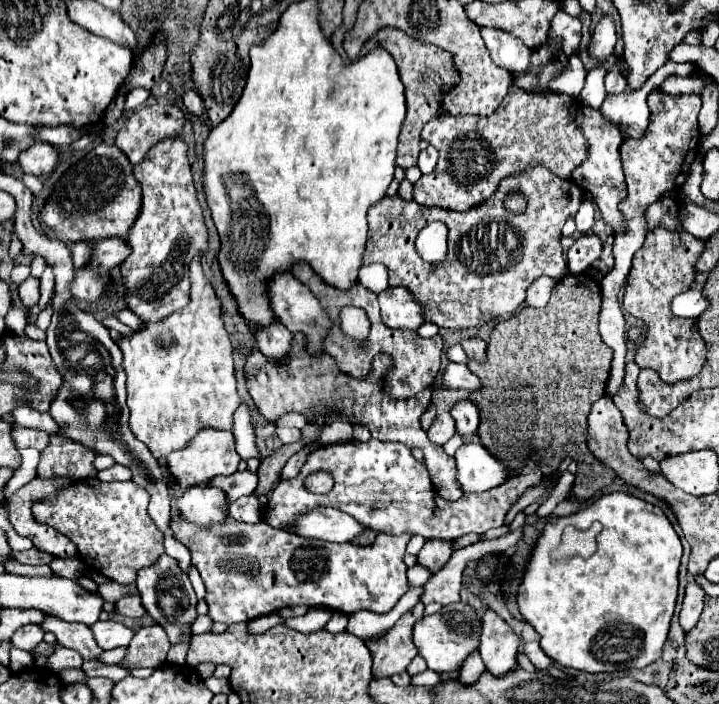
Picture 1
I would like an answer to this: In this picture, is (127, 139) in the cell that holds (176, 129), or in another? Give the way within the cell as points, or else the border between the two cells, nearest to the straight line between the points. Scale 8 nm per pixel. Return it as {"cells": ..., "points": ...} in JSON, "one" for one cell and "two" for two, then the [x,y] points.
{"cells":"one","points":[[143,128],[135,133]]}

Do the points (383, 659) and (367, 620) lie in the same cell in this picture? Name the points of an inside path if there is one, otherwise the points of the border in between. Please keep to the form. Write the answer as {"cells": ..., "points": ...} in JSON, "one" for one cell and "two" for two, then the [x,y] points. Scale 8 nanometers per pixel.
{"cells":"two","points":[[365,641],[368,638],[379,637],[381,633],[390,630],[402,614],[405,614],[420,601]]}

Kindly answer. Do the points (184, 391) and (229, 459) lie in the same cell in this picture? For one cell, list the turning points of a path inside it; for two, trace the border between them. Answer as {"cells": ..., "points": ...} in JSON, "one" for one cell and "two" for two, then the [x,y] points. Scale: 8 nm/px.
{"cells":"two","points":[[165,461],[168,454],[185,448],[186,444],[189,444],[200,430],[210,427],[211,429],[232,431]]}

